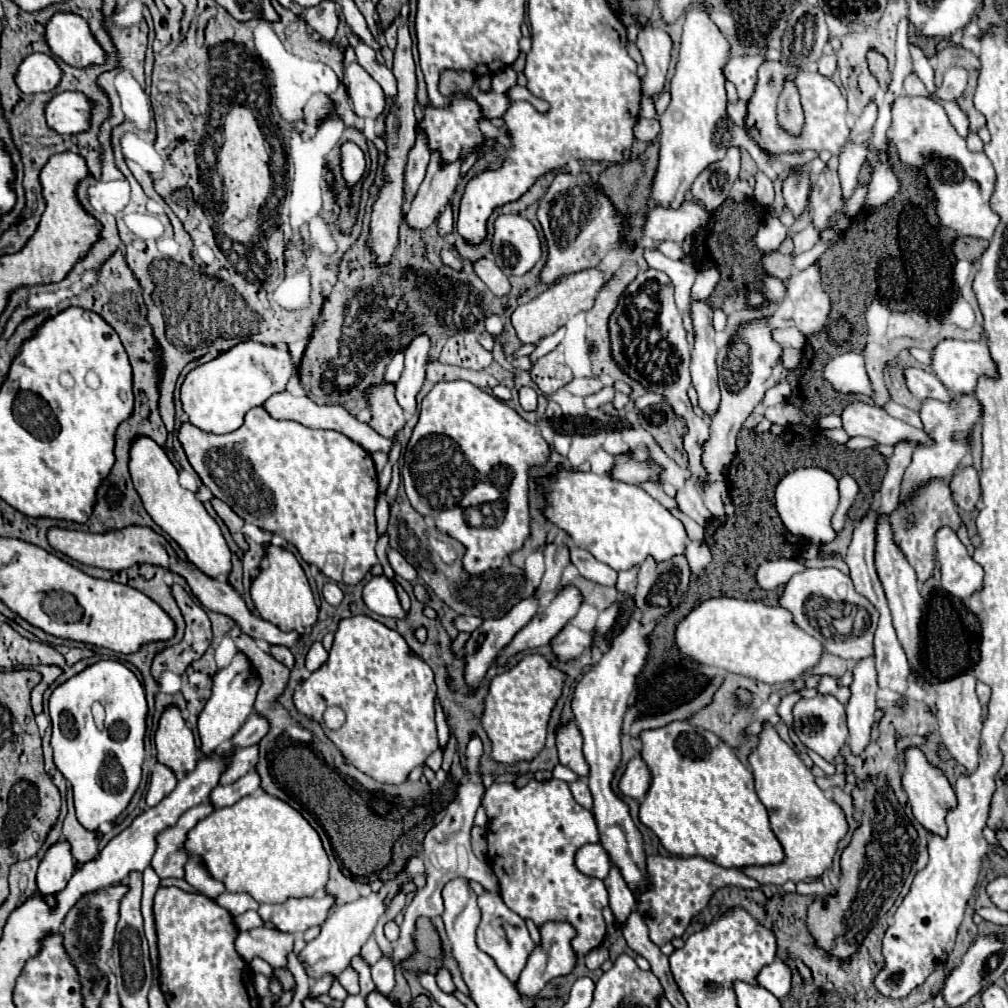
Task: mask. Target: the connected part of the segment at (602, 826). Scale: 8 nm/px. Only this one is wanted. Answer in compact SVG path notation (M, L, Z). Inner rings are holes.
M635 618L623 628L619 636L611 642L609 650L597 662L595 668L587 670L575 686L571 710L575 722L583 736L583 754L589 764L589 790L593 794L593 814L601 834L603 848L611 854L611 860L619 866L625 882L635 890L635 886L645 882L645 850L641 832L629 816L629 806L613 792L611 780L621 762L621 722L627 710L627 696L633 690L635 676L643 670L647 658L647 636L643 634L643 624Z

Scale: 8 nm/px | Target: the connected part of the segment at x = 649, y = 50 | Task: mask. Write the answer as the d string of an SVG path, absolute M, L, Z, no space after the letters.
M639 30L637 36L637 48L643 54L647 74L643 76L643 92L653 96L663 90L665 76L671 62L671 50L673 42L671 36L665 30Z

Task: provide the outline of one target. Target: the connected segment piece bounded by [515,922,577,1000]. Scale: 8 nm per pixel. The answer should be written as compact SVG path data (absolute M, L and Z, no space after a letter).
M549 922L539 932L541 932L541 946L533 950L531 958L527 960L523 972L519 974L519 980L515 984L515 988L523 1000L533 1000L547 982L551 982L557 976L569 974L577 962L575 954L571 950L571 938L575 936L575 930L571 930L571 926L567 922Z

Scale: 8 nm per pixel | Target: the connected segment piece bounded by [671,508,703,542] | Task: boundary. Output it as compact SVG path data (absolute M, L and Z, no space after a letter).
M673 508L671 514L683 522L685 532L687 532L687 536L689 536L691 540L695 540L695 542L703 542L703 526L699 526L695 520L691 520L687 514L683 514L679 508Z

